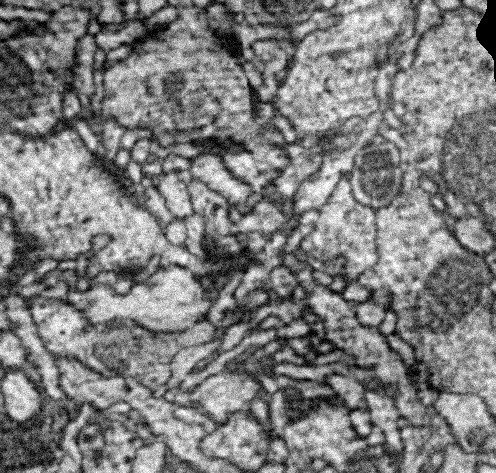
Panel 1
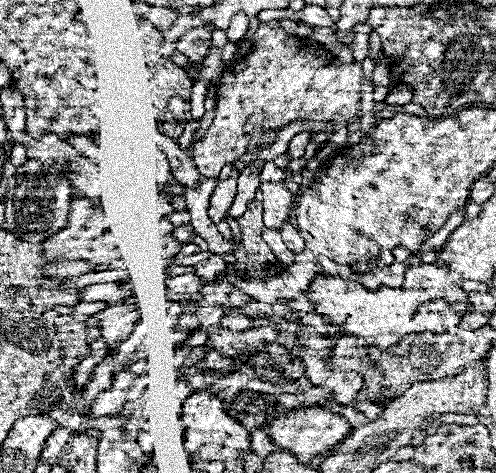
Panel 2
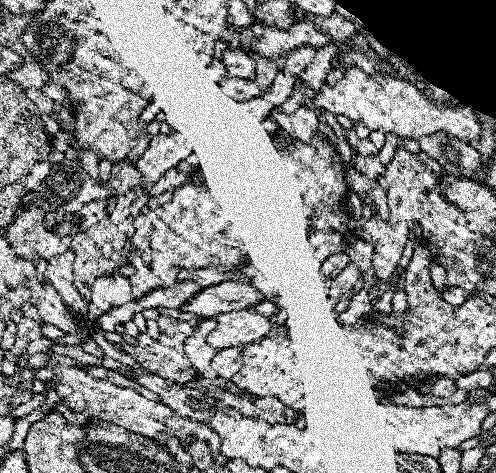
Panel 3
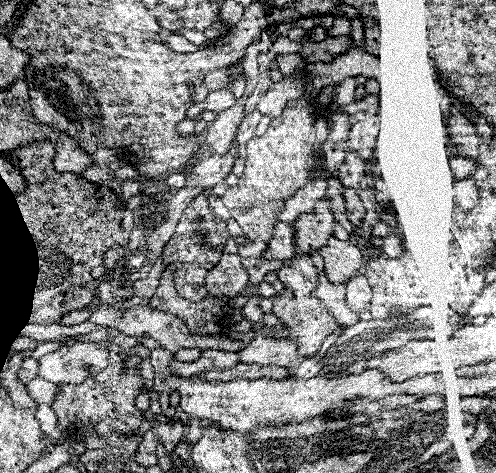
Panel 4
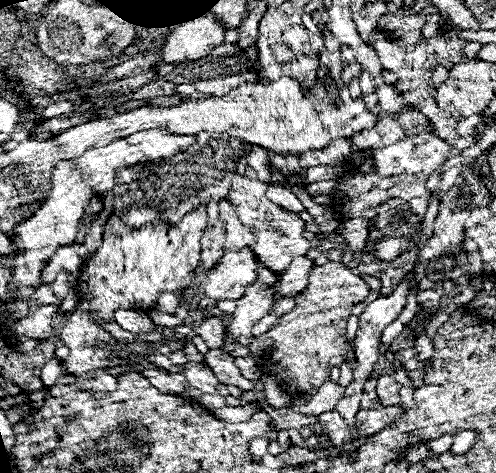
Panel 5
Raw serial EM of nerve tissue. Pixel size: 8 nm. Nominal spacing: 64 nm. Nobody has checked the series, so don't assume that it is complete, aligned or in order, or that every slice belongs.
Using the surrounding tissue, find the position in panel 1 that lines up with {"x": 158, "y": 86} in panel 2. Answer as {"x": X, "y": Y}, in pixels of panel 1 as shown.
{"x": 312, "y": 91}

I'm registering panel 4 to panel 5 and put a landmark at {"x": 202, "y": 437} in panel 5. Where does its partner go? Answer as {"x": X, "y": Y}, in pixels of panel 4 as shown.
{"x": 453, "y": 44}

